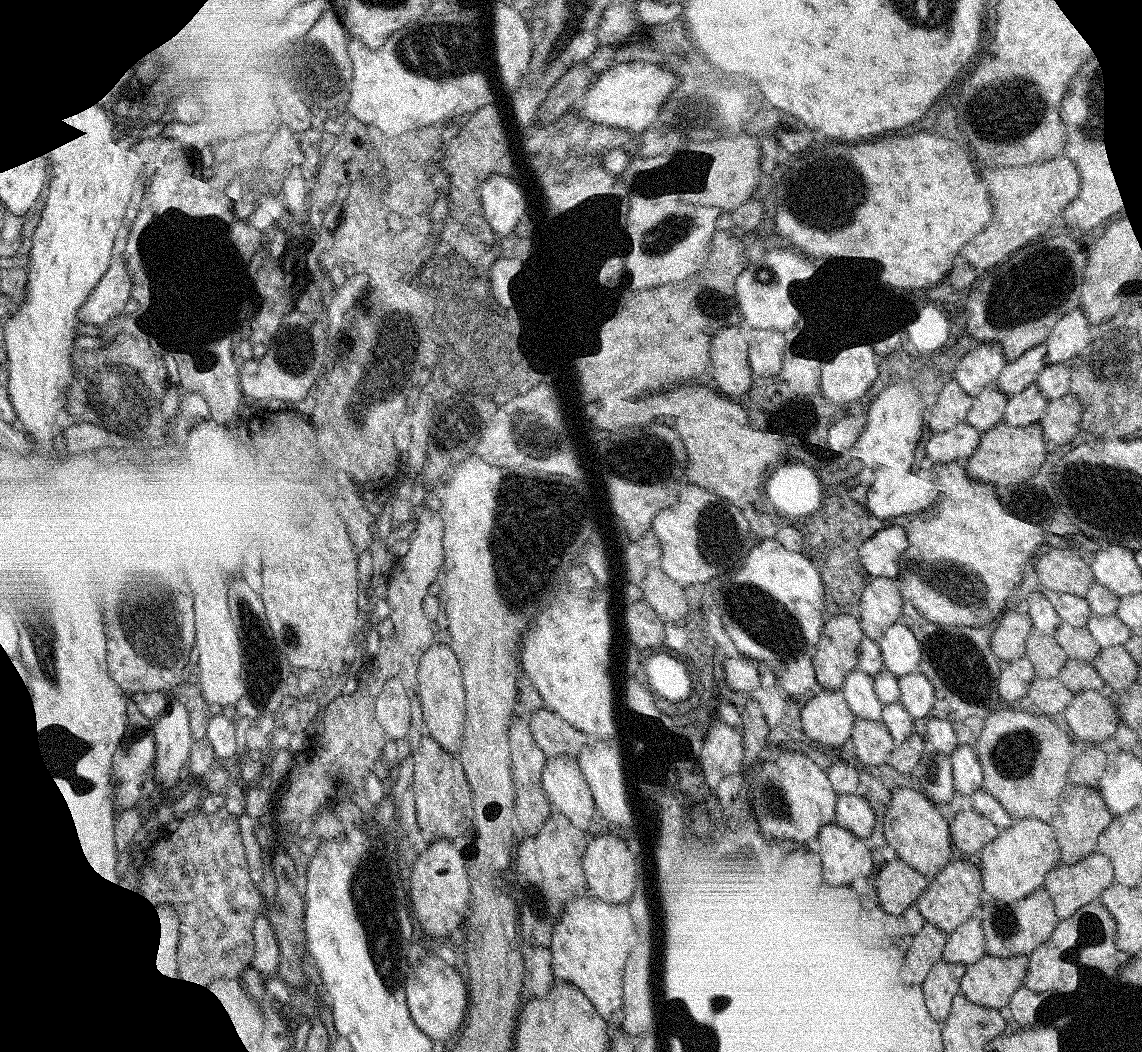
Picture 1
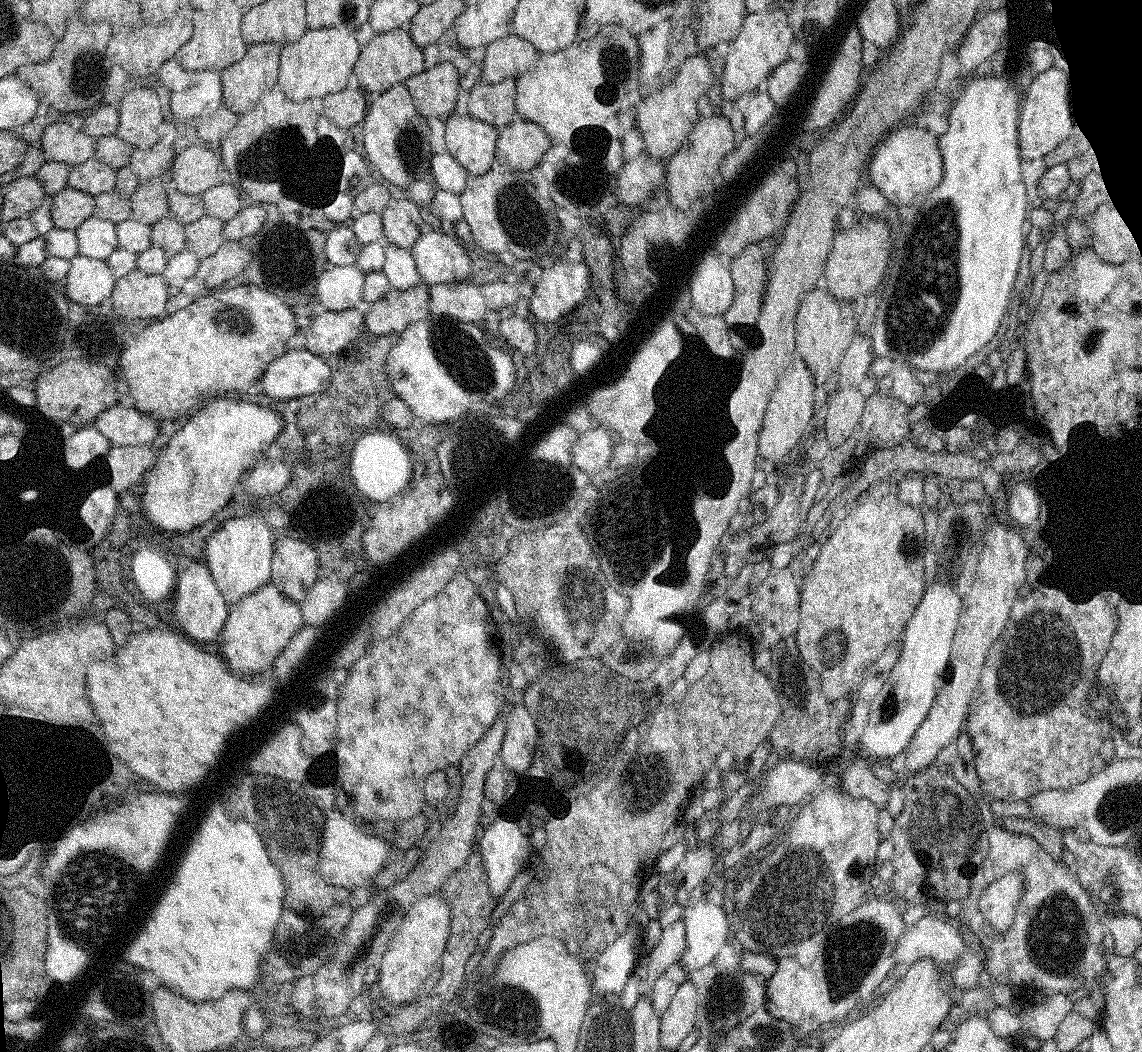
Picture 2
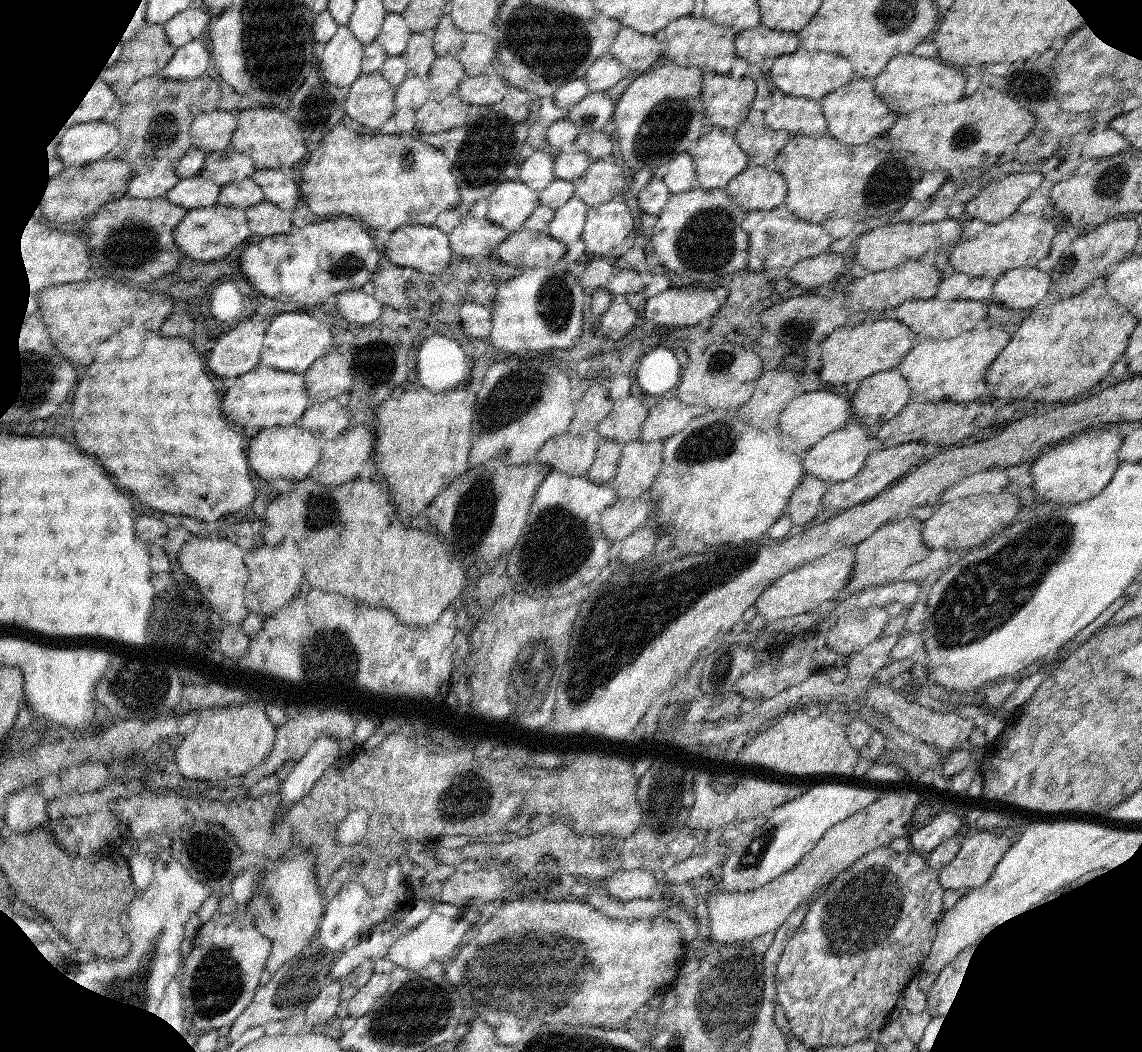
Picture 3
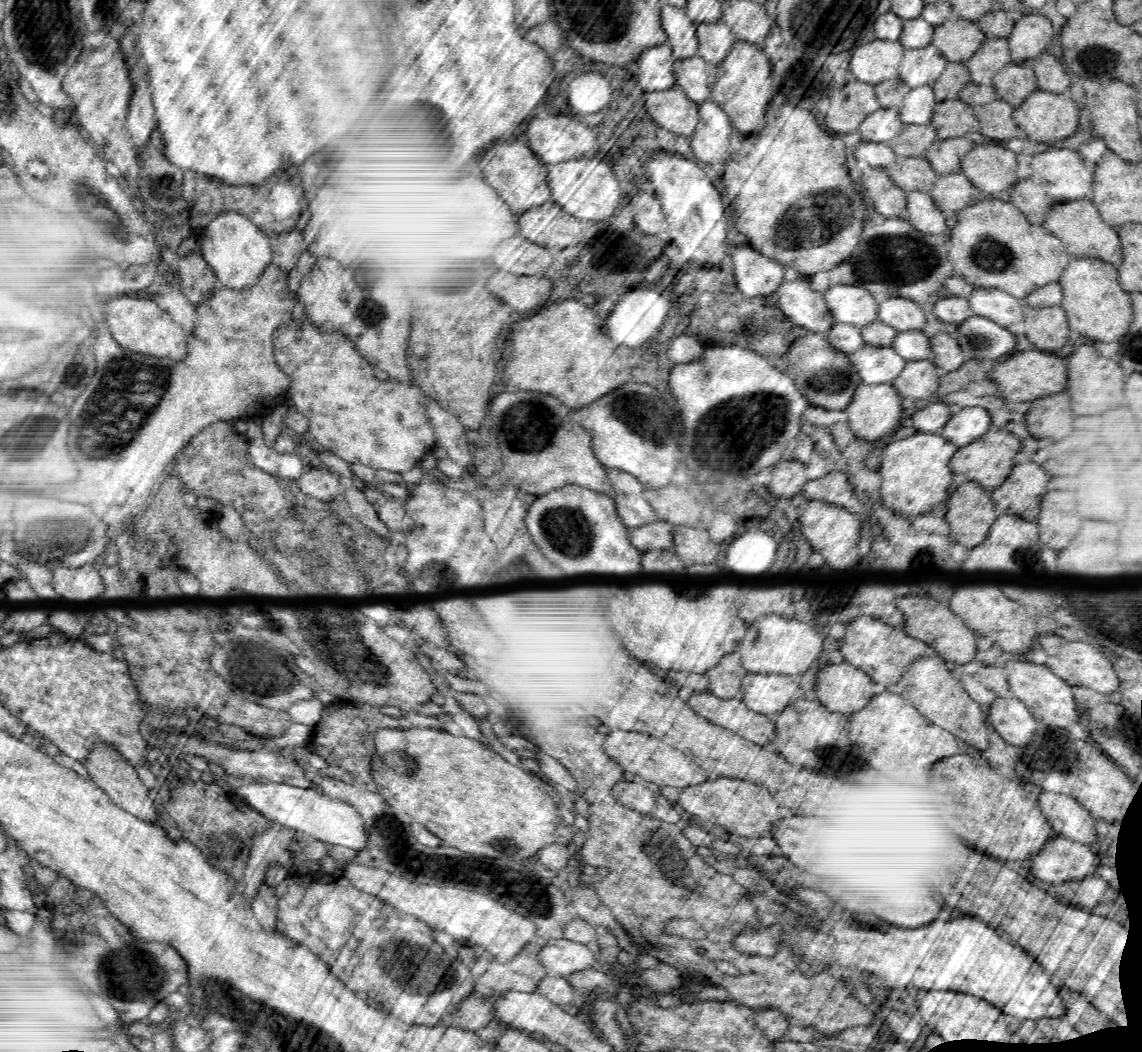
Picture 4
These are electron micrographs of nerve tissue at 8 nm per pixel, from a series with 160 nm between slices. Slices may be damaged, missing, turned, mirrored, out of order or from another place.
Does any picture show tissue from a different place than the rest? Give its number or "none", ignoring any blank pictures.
none

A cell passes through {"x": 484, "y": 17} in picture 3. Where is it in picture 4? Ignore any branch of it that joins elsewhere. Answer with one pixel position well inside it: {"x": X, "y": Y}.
{"x": 991, "y": 168}

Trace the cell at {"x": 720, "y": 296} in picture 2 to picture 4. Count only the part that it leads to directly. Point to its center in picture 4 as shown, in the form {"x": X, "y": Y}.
{"x": 767, "y": 694}

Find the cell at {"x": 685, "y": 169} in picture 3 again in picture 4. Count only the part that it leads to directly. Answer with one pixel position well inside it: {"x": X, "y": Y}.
{"x": 968, "y": 425}

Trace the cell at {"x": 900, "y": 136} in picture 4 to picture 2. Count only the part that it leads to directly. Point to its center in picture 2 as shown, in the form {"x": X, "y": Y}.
{"x": 167, "y": 232}

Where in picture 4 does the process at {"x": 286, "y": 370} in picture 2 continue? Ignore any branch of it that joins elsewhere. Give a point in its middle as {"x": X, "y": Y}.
{"x": 757, "y": 275}

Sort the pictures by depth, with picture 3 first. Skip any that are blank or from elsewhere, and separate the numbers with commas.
3, 2, 1, 4

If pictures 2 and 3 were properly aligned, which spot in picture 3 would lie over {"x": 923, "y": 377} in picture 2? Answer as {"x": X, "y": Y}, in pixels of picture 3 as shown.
{"x": 936, "y": 648}

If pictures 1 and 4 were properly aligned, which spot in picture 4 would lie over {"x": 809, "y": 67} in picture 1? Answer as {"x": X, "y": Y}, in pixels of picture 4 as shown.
{"x": 282, "y": 121}

